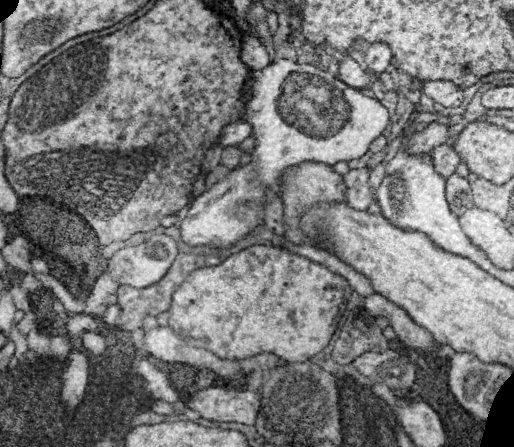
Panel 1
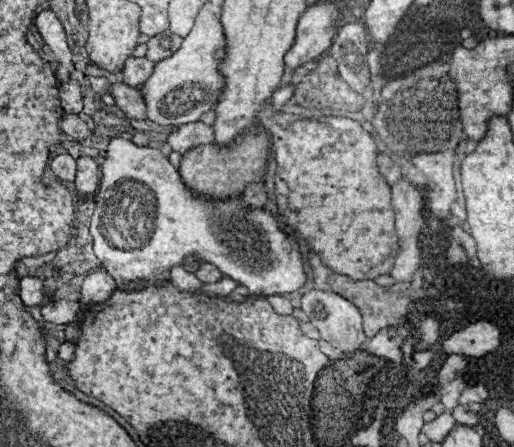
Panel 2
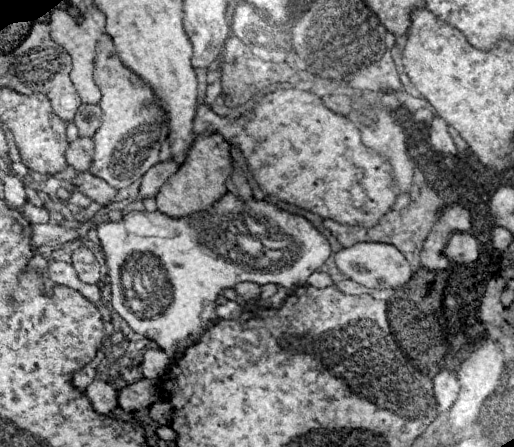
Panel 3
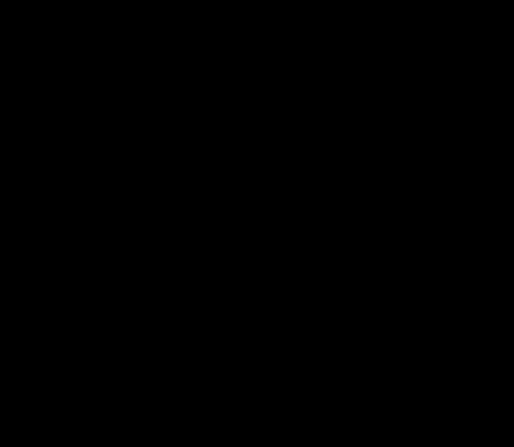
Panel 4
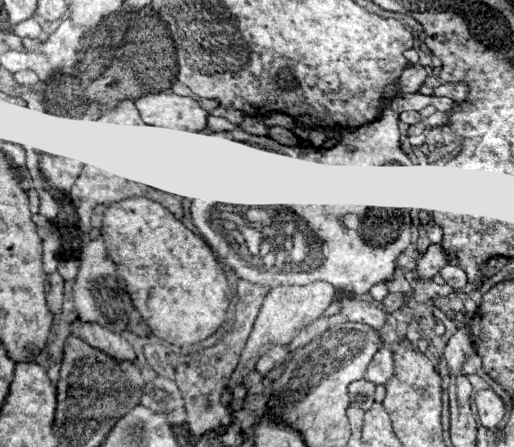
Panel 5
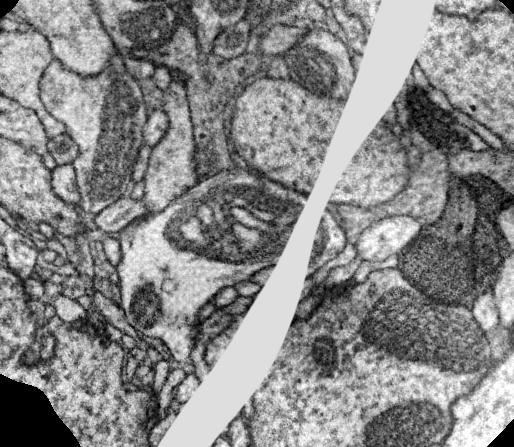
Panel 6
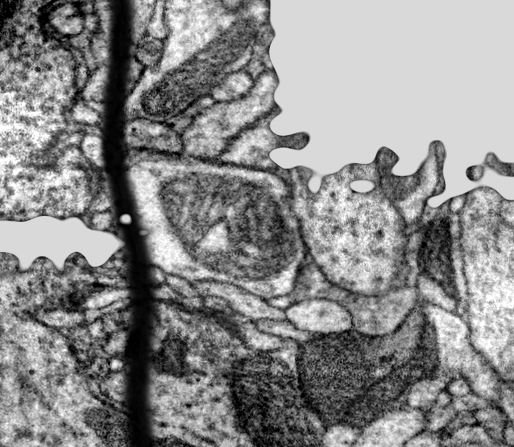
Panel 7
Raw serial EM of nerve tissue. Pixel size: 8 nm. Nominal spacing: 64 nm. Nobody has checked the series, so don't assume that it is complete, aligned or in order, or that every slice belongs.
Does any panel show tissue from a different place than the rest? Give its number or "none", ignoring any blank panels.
none

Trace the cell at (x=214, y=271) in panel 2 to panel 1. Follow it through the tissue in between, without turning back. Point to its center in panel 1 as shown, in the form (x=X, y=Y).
(x=229, y=158)

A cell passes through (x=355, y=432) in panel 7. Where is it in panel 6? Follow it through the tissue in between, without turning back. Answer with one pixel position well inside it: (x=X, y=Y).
(x=485, y=314)

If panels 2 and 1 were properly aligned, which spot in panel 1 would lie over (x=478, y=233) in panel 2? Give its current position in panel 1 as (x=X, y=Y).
(x=172, y=428)

